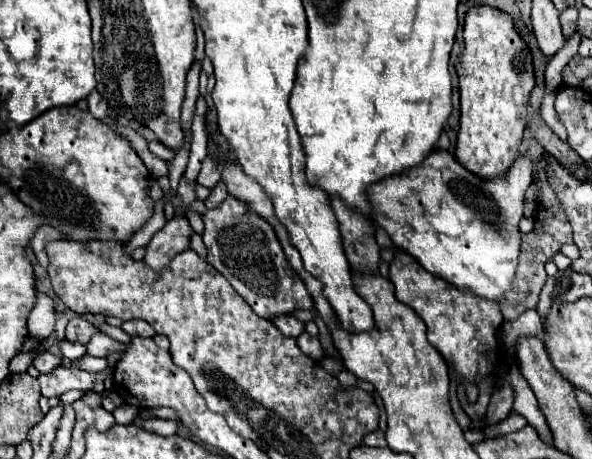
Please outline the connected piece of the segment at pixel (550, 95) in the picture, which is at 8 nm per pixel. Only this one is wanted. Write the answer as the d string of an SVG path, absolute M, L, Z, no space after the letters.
M548 90L544 92L544 102L542 102L542 120L558 134L558 138L562 138L562 142L566 142L566 134L564 134L564 126L560 126L560 120L556 118L556 110L554 110L554 100L556 100L556 90Z

